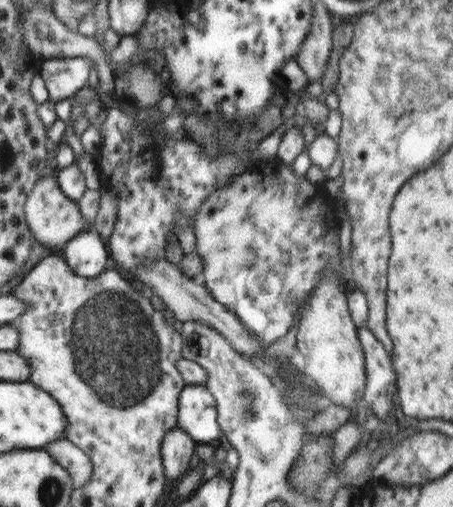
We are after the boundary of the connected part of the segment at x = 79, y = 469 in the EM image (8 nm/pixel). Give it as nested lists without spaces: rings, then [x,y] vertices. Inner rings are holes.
[[[64,435],[57,438],[48,447],[43,448],[53,459],[64,466],[72,477],[73,489],[81,488],[91,476],[91,463],[88,455],[80,447],[71,443]]]

